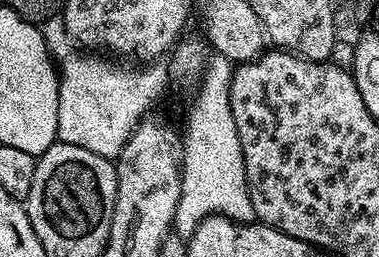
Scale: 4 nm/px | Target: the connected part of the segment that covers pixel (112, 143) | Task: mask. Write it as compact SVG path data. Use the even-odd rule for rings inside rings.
M54 16L45 21L42 26L44 41L48 45L48 52L58 62L58 76L60 86L58 87L58 131L57 138L74 147L86 147L86 151L94 151L94 155L102 155L109 159L120 156L122 147L130 139L136 126L153 112L156 100L164 93L168 85L168 73L160 66L160 63L148 63L143 67L132 67L136 69L123 69L120 64L112 59L105 59L100 55L89 55L84 51L75 51L73 42L68 40L68 32L63 20Z

